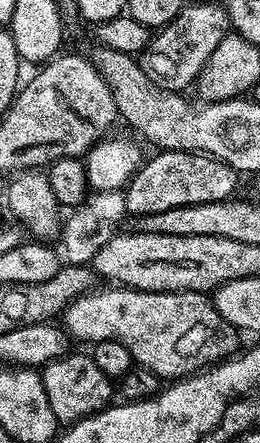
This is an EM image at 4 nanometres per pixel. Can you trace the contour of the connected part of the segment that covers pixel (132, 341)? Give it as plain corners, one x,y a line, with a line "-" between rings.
96,287
83,293
78,299
69,303
68,308
63,311
62,325
69,338
76,340
77,337
80,341
88,341
87,343
114,339
130,351
135,364
154,371
161,379
187,377
237,352
236,344
239,343
241,334
218,313
215,304
209,298
208,301
204,298
207,296
203,292
148,293
145,289
106,288
110,289

